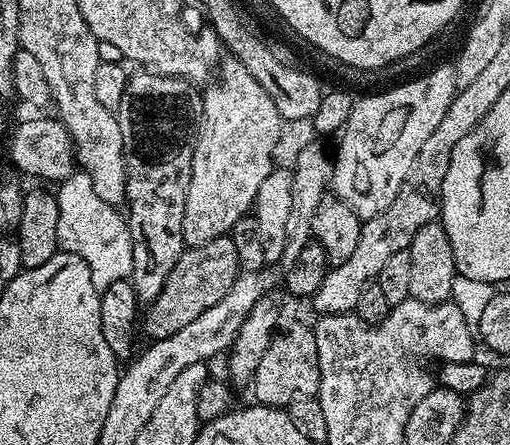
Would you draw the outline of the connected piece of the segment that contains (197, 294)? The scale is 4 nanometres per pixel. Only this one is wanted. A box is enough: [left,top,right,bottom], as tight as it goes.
[143,235,239,341]

